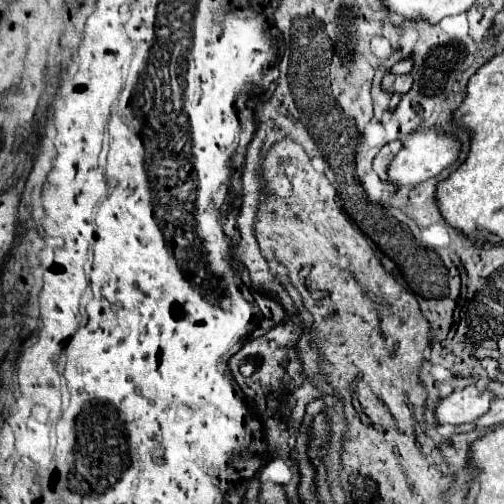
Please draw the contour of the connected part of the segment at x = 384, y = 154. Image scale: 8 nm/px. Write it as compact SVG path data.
M392 141L392 143L386 143L382 149L380 149L380 153L374 157L374 171L380 175L380 179L384 179L384 163L390 163L392 159L394 159L394 155L396 155L396 141Z

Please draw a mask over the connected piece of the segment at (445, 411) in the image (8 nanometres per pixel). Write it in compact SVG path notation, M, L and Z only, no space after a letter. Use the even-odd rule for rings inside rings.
M468 385L440 401L440 405L436 407L436 419L440 425L472 423L490 409L490 401L494 401L492 391L488 391L486 387Z

